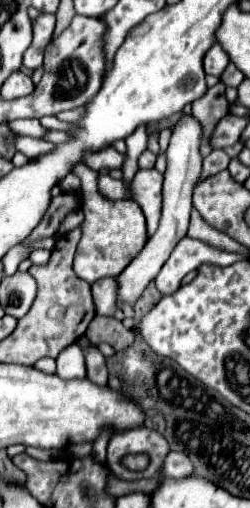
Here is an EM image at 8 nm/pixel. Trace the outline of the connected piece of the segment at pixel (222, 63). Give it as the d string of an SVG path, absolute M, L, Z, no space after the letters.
M217 43L205 53L205 57L203 57L203 67L205 67L205 73L207 75L215 75L215 77L219 77L223 71L225 71L225 67L229 65L229 57L227 57L227 53L223 51L223 47L219 47Z

